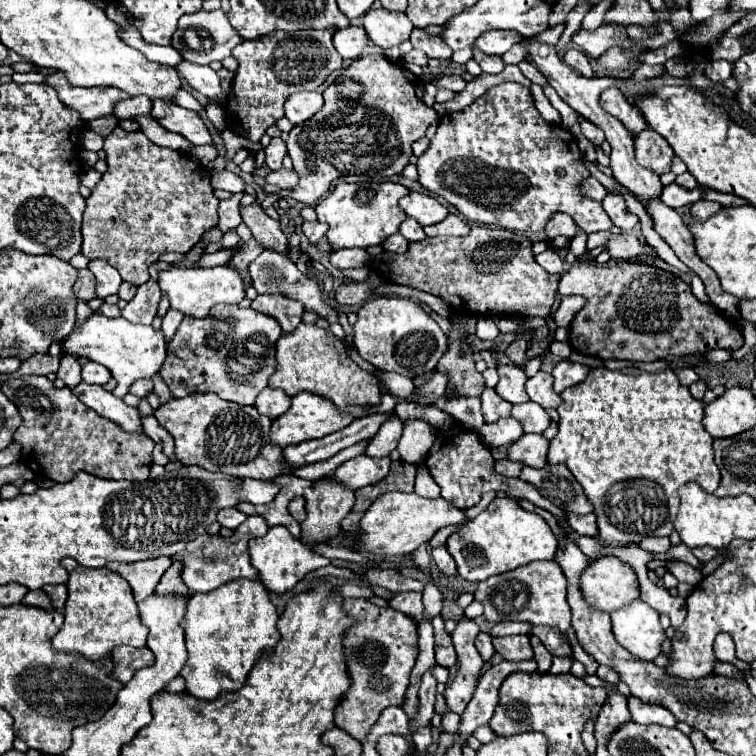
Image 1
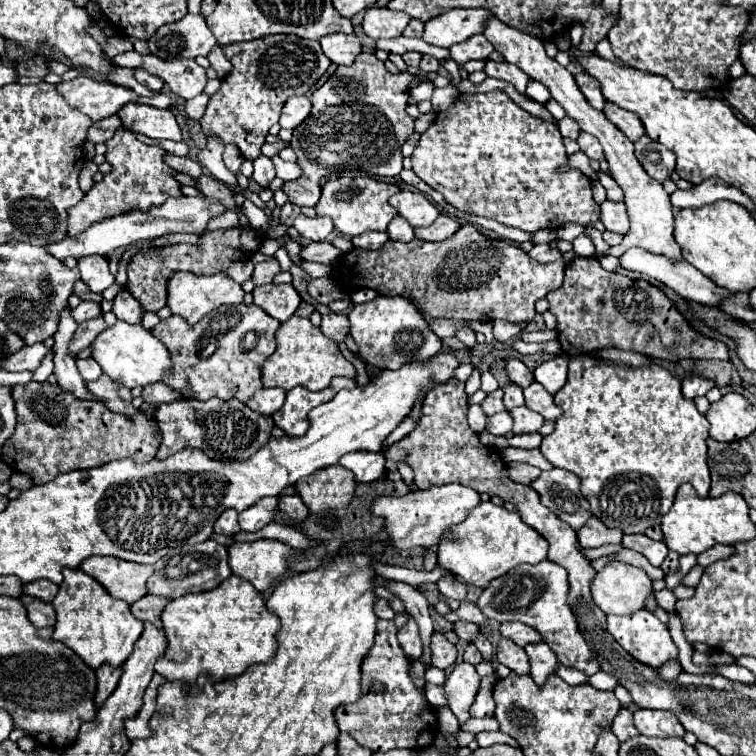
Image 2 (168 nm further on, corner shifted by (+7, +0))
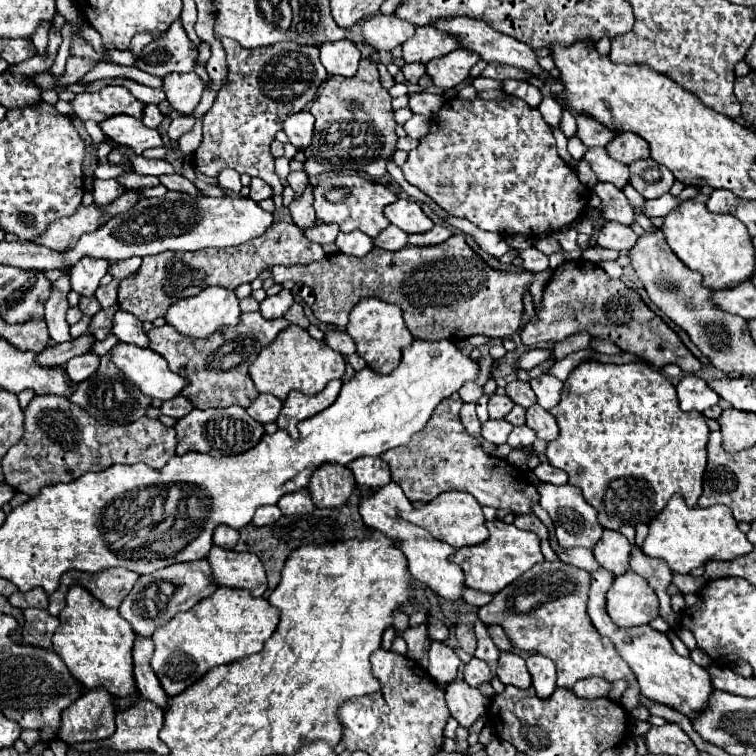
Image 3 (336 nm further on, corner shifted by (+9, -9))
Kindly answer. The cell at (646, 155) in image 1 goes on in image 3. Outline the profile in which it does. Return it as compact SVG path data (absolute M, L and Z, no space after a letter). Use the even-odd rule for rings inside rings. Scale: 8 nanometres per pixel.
M651 158L629 164L629 174L629 184L647 200L663 196L675 182L673 172Z

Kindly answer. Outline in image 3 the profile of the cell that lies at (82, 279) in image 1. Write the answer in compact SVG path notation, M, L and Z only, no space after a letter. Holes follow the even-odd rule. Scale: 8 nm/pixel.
M85 296L79 300L79 308L83 310L83 314L89 314L89 316L93 316L93 314L97 314L101 310L97 298L85 298Z

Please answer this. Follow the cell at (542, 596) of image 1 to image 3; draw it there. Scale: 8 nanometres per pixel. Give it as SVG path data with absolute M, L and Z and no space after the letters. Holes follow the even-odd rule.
M539 562L493 596L489 604L481 606L477 614L487 626L503 626L515 648L549 656L557 666L557 686L561 688L571 688L577 680L589 676L599 676L607 682L627 680L629 692L625 692L623 708L633 712L639 706L637 678L625 660L619 658L609 638L595 632L587 616L589 578L585 570L563 562Z

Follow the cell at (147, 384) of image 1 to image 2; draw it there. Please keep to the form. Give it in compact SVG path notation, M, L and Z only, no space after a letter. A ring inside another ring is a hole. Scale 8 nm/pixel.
M153 383L143 389L143 399L153 405L161 405L161 403L177 401L177 399L181 399L181 395L175 389L169 389L169 385L165 385L165 383Z

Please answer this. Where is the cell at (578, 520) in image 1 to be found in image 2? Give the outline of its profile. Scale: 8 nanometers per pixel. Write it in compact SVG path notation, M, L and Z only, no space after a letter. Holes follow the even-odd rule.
M591 517L583 529L577 531L581 547L603 547L611 543L621 543L623 531L619 529L607 529L597 517Z

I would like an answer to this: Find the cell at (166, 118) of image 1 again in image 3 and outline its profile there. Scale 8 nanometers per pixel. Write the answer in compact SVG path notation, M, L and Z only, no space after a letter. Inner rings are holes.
M117 114L101 124L101 130L105 136L109 136L113 142L131 146L135 154L141 154L147 148L157 148L163 146L163 140L159 136L159 130L151 130L143 126L141 120L125 114Z

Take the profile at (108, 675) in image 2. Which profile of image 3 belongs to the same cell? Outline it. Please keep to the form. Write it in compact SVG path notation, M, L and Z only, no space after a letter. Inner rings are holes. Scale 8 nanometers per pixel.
M105 688L87 690L61 714L61 740L67 744L105 740L115 730L113 696Z

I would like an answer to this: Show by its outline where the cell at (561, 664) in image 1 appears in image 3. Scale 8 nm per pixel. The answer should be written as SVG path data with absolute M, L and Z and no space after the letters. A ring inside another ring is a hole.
M587 678L587 680L579 680L571 690L575 696L581 698L603 698L607 696L611 684L605 682L603 678Z

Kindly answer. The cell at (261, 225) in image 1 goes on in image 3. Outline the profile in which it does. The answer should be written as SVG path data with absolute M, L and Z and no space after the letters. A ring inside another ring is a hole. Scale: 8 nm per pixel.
M169 174L169 176L159 176L161 184L167 186L169 190L175 190L175 192L183 192L183 194L191 194L191 196L203 196L203 192L191 182L187 180L185 176L181 174Z

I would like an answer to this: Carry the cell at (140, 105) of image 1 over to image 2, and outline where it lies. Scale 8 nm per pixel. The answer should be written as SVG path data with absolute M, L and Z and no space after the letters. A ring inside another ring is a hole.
M164 93L153 97L138 97L137 103L148 104L160 109L171 107L171 99Z

